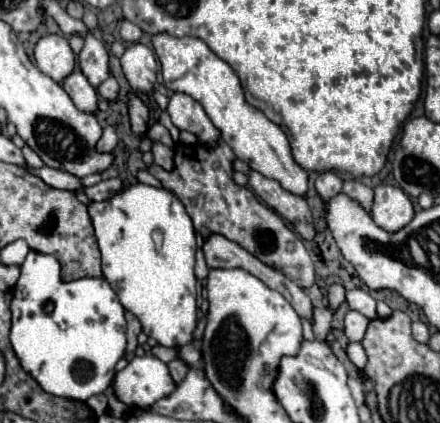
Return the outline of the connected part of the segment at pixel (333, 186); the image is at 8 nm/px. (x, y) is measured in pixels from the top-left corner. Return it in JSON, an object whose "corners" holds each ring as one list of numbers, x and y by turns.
{"corners":[[322,172,316,182,316,192,320,194,320,198,324,200,324,204,328,204,328,200,332,200,336,194,342,192,342,178,334,172]]}

